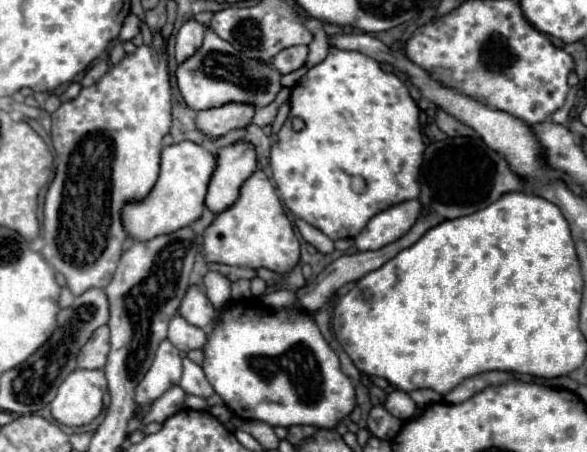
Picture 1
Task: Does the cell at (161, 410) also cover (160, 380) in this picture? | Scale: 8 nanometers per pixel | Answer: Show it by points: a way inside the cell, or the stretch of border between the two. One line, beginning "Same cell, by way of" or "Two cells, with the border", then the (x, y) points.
Two cells, with the border (148, 407), (155, 400), (157, 400), (157, 398), (162, 397), (162, 395), (166, 393), (167, 390), (170, 390), (171, 386), (178, 385)

